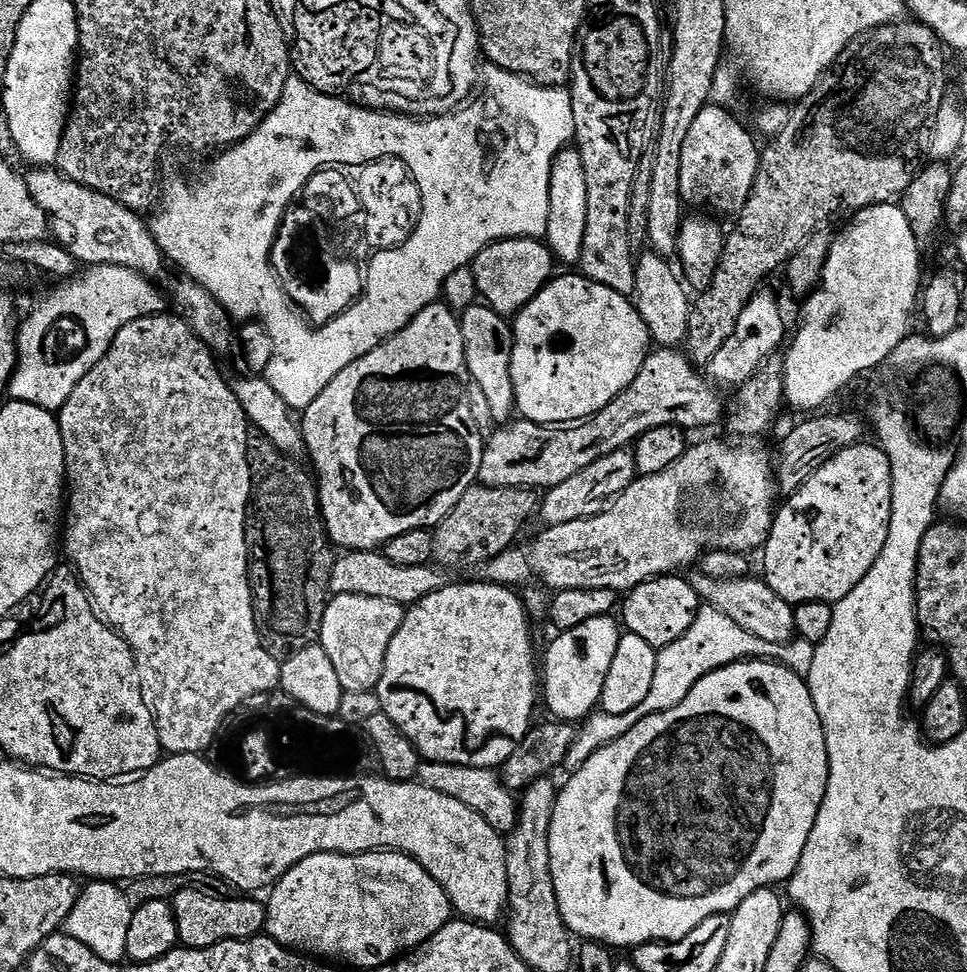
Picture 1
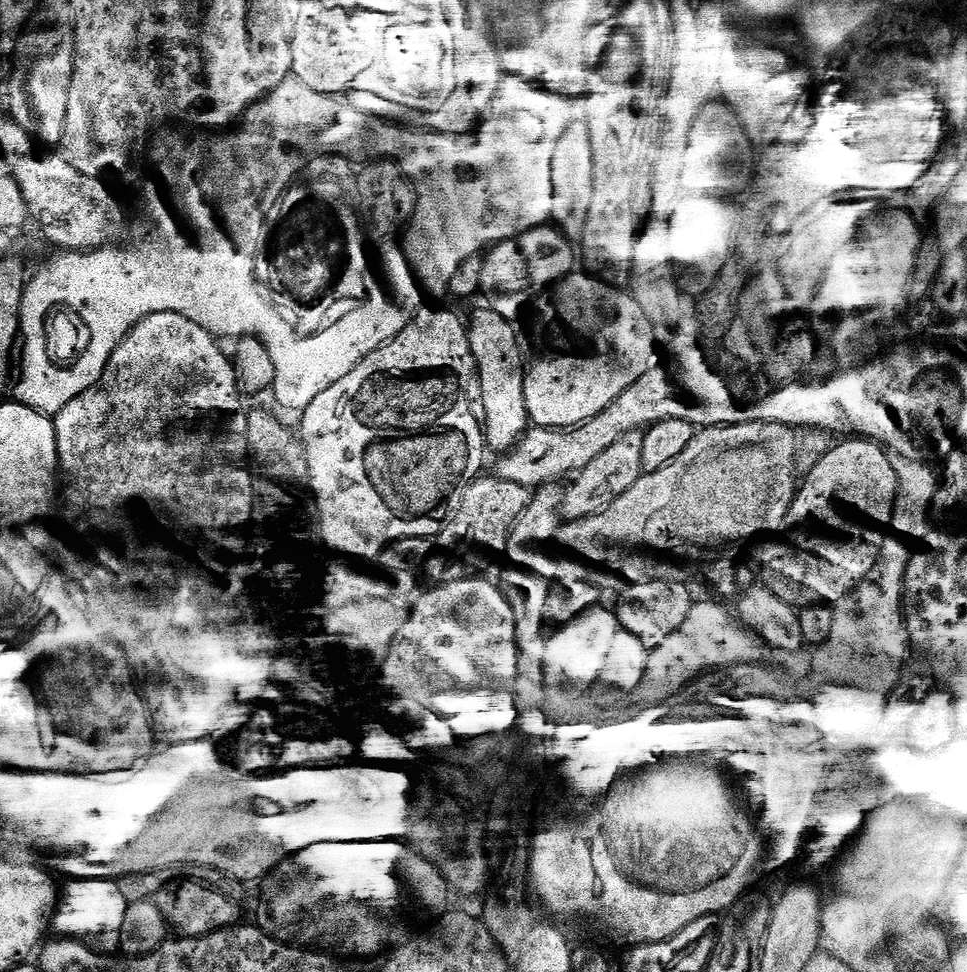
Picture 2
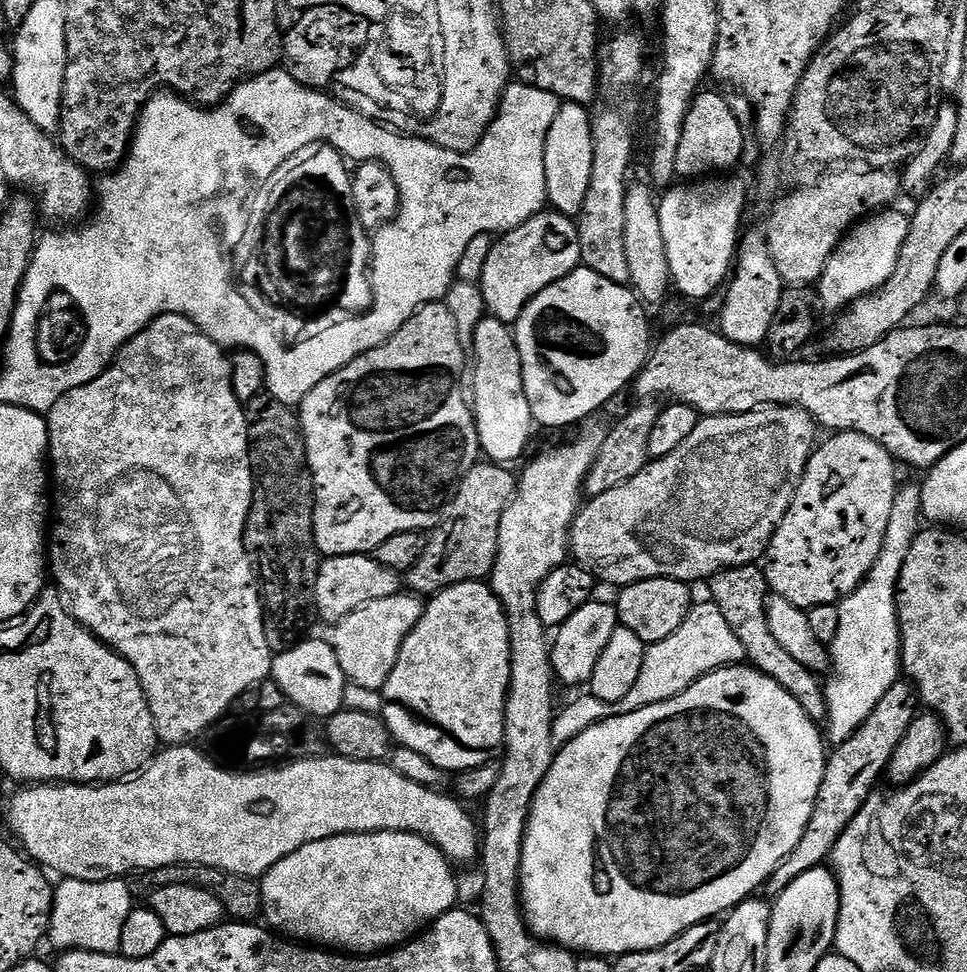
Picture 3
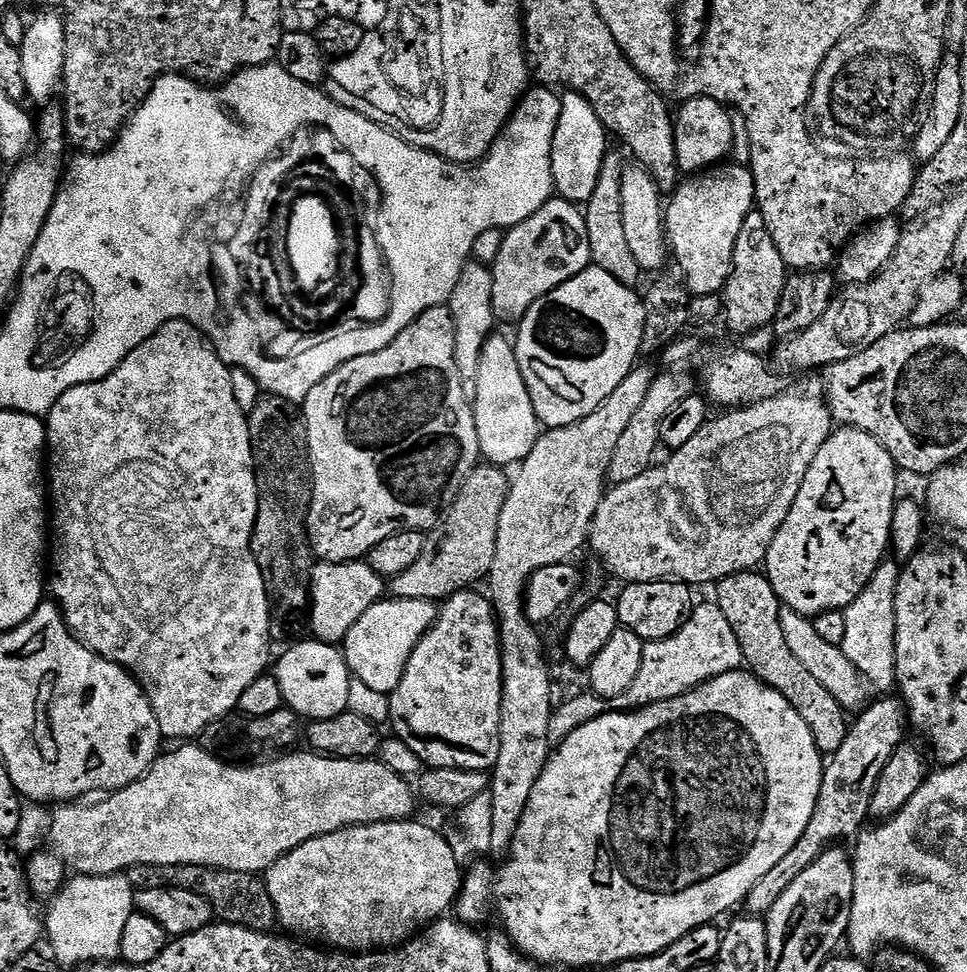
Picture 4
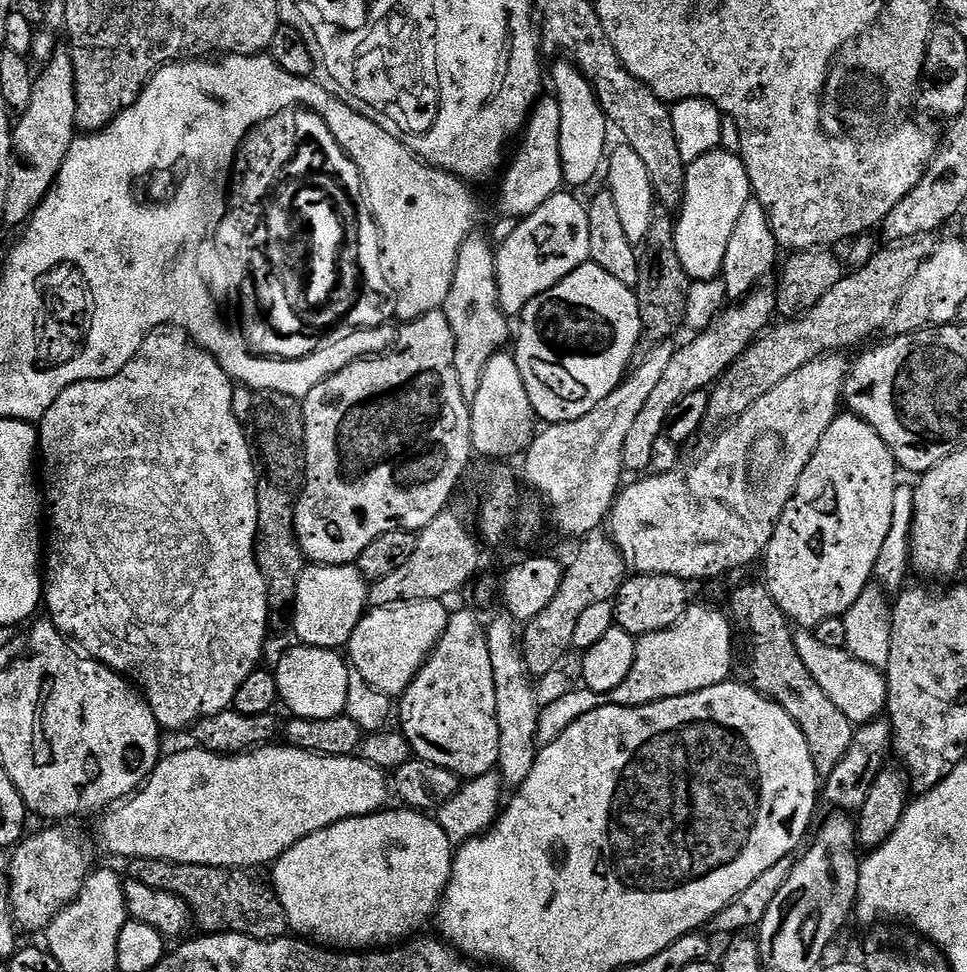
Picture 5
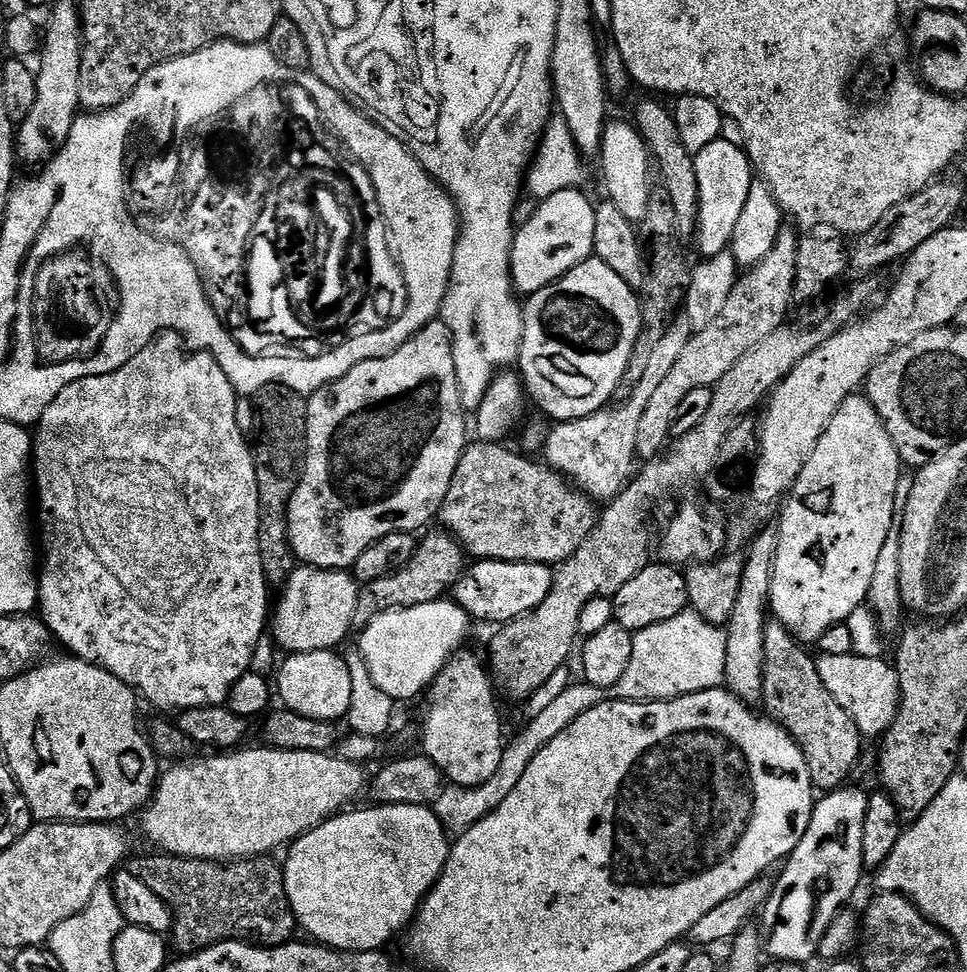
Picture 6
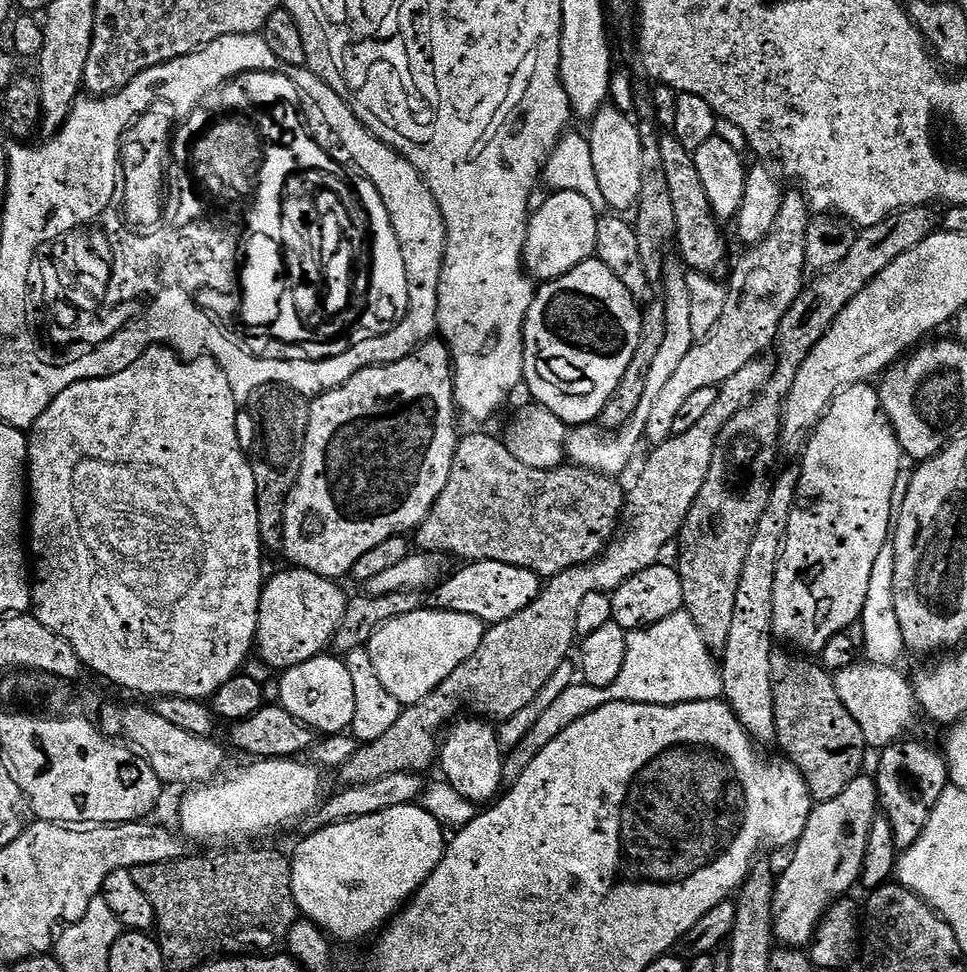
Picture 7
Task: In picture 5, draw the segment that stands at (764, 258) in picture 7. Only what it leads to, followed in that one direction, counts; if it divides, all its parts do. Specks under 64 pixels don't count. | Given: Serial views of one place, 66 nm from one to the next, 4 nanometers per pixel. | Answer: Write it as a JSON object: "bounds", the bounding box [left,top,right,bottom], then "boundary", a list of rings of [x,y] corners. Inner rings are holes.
{"bounds":[622,287,777,474],"boundary":[[[764,287],[753,288],[743,300],[725,307],[723,313],[717,316],[710,327],[695,333],[691,337],[693,340],[685,348],[677,347],[673,351],[670,366],[666,366],[658,386],[654,386],[650,398],[646,398],[646,406],[642,406],[638,418],[634,418],[630,434],[626,434],[626,446],[622,446],[622,458],[629,473],[644,474],[651,469],[648,467],[656,456],[656,439],[658,441],[661,439],[670,410],[674,410],[674,406],[678,406],[678,402],[682,402],[686,394],[711,389],[727,372],[728,367],[752,345],[753,340],[773,323],[772,316],[777,315],[777,293],[772,288]]]}

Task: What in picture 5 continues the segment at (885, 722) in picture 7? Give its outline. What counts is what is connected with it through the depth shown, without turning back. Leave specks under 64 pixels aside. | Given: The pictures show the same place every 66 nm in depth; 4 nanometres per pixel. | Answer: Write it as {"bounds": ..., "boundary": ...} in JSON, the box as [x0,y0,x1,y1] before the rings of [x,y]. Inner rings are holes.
{"bounds":[795,630,888,726],"boundary":[[[800,630],[795,633],[798,646],[798,658],[806,665],[806,670],[814,674],[814,682],[826,690],[826,698],[846,714],[846,718],[854,726],[869,724],[877,719],[888,707],[888,682],[885,673],[873,664],[854,658],[843,648],[822,646],[818,642],[815,631]]]}

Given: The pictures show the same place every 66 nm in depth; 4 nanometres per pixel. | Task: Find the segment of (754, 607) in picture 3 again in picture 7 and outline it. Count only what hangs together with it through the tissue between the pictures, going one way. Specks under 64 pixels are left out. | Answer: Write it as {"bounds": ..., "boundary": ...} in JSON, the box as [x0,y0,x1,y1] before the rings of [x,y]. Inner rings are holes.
{"bounds":[770,651,866,801],"boundary":[[[773,651],[770,658],[770,682],[774,684],[774,722],[776,723],[775,743],[780,744],[783,755],[802,774],[813,801],[833,800],[850,786],[850,782],[861,775],[866,745],[858,722],[850,716],[850,710],[838,696],[835,679],[829,669],[819,663],[811,664],[803,655],[791,656],[788,652]]]}

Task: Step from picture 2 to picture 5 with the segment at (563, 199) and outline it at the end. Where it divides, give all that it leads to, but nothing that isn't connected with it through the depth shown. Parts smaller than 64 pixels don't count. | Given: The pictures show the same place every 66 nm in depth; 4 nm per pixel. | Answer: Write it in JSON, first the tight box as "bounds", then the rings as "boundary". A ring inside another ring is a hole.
{"bounds":[551,59,610,189],"boundary":[[[567,59],[557,60],[560,61],[552,68],[553,89],[551,88],[551,91],[560,107],[560,137],[558,138],[560,165],[564,175],[564,184],[576,189],[582,187],[583,184],[590,183],[595,178],[596,171],[599,168],[601,171],[605,167],[606,153],[610,148],[610,143],[608,144],[610,125],[608,117],[600,108],[591,82],[584,77],[583,72],[576,67],[575,63]]]}

